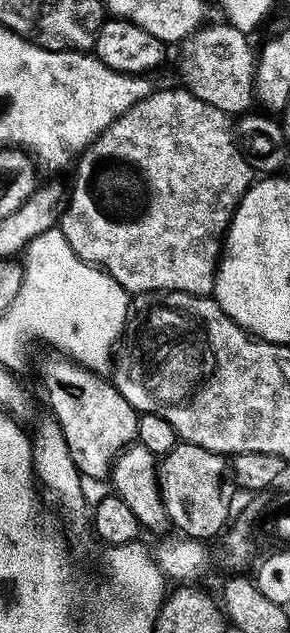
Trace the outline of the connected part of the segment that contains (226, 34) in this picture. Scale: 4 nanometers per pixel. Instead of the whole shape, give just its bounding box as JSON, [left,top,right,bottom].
[179,22,258,115]

